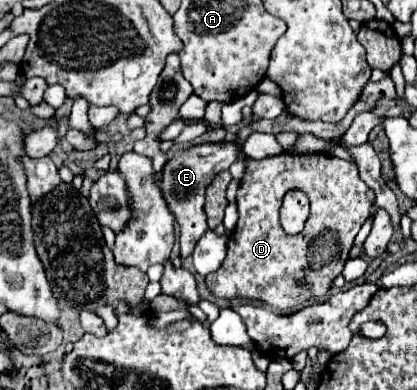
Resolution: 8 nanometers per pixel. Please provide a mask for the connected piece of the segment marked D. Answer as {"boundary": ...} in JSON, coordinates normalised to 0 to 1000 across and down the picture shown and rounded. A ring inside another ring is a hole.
{"boundary":[[[770,390],[751,395],[669,395],[631,410],[592,410],[592,441],[578,462],[568,492],[568,533],[573,564],[564,590],[549,600],[544,662],[530,687],[511,703],[496,703],[496,733],[520,764],[578,764],[578,769],[626,769],[659,790],[698,790],[736,769],[755,769],[784,754],[794,723],[818,703],[827,672],[837,667],[837,641],[847,636],[847,615],[871,579],[871,569],[890,554],[890,533],[899,518],[894,487],[866,467],[856,426],[837,410],[813,410],[799,400],[779,400]],[[693,487],[727,487],[746,518],[746,549],[731,569],[731,585],[712,605],[693,605],[679,595],[669,574],[669,533],[679,503]]]}

